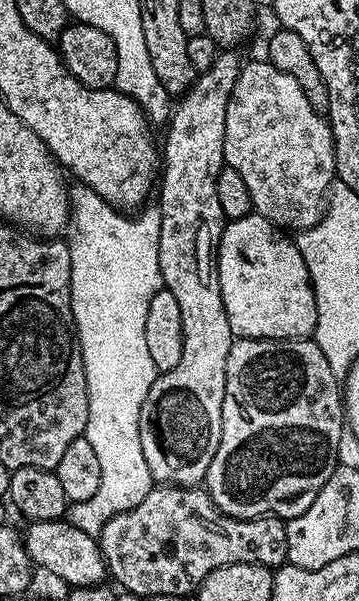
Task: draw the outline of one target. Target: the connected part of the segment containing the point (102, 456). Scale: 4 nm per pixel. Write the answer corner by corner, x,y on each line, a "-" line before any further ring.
94,191
80,193
80,197
76,197
76,205
80,205
80,217
84,217
96,233
112,233
108,241
112,241
115,248
110,253
120,259
112,261
112,269
76,269
76,285
70,283
72,314
76,335
80,339
90,399
90,415
83,437
90,447
94,447
98,465
102,467
98,491
94,491
90,499
77,501
71,506
70,521
81,533
99,538
112,519
149,500
151,493
148,492
154,488
146,455
142,455
140,430
148,393
156,382
158,370
154,359
150,359
144,333
136,323
125,319
120,309
124,309
128,289
140,281
140,273
156,277
156,265
160,262
162,217
154,210
145,208
136,215
141,217
131,221
128,218
131,216
117,211

